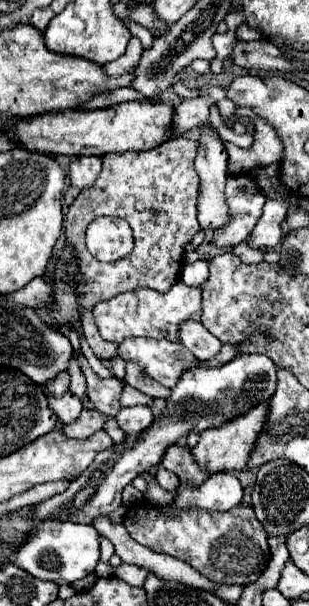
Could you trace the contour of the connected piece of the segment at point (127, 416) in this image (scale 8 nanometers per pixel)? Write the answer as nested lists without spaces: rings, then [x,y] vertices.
[[[134,405],[134,407],[120,409],[120,413],[116,415],[116,421],[126,435],[140,435],[150,427],[150,423],[154,421],[154,415],[148,405]]]

